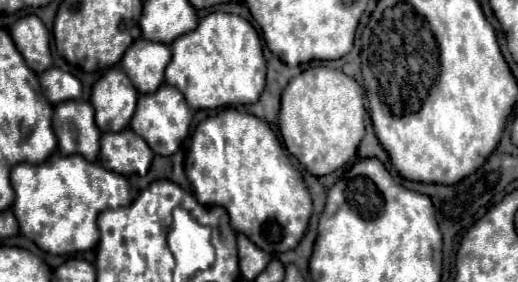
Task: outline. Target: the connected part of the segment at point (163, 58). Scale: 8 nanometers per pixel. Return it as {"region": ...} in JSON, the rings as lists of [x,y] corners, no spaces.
{"region":[[[136,39],[124,53],[120,65],[138,93],[154,93],[164,83],[164,69],[170,57],[168,45]]]}

